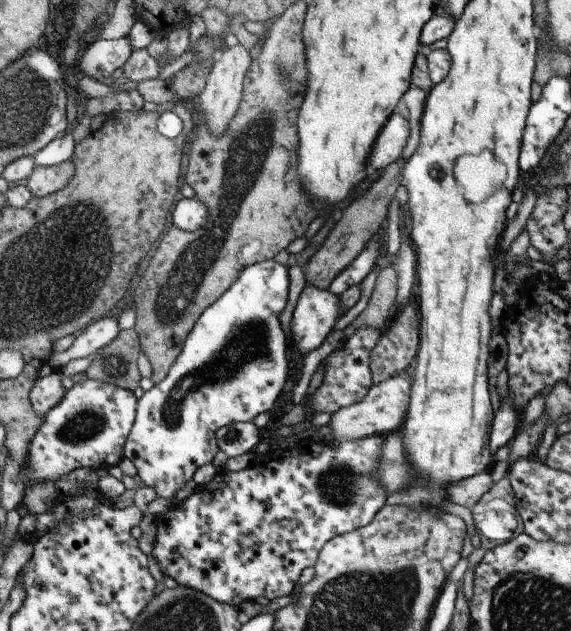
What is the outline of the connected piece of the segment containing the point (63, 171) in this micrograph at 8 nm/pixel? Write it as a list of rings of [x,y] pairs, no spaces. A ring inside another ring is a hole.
[[[69,160],[52,166],[36,166],[24,183],[31,192],[31,196],[40,198],[64,188],[73,172],[74,166]]]

